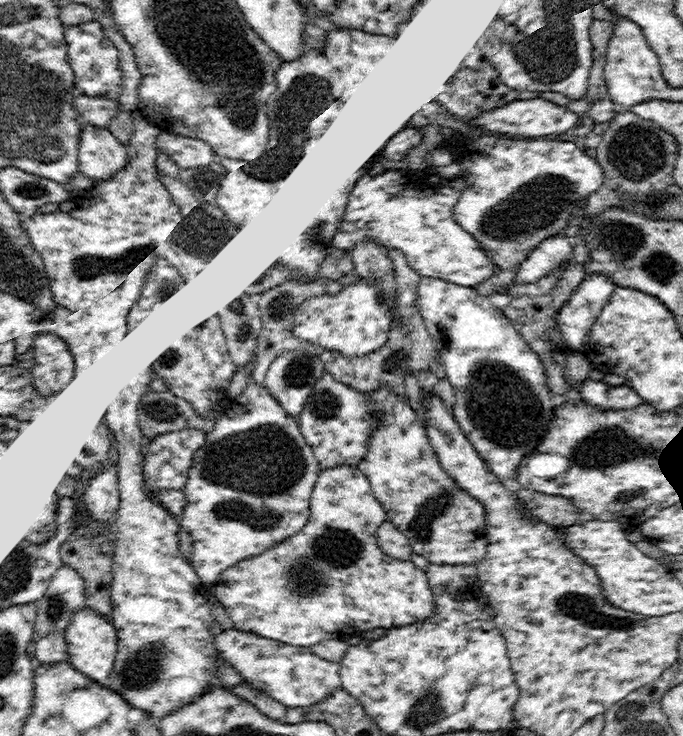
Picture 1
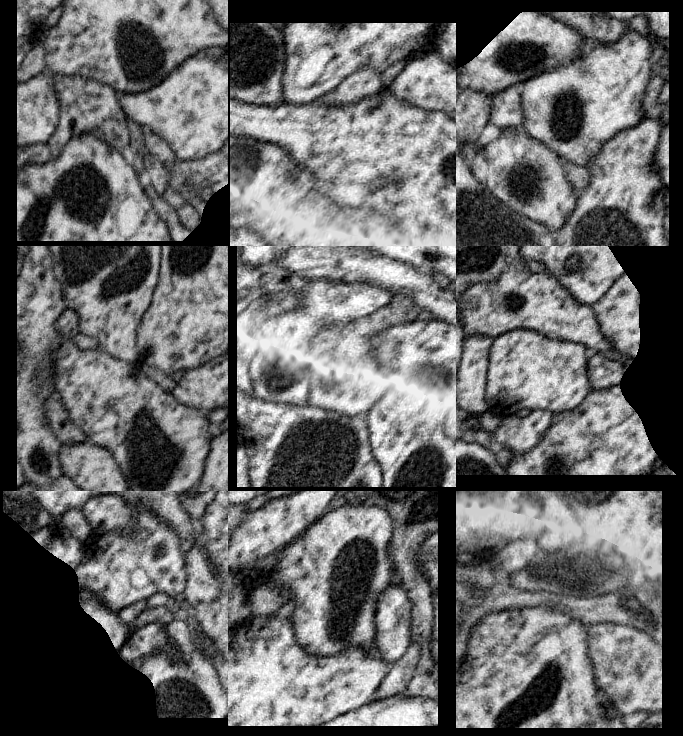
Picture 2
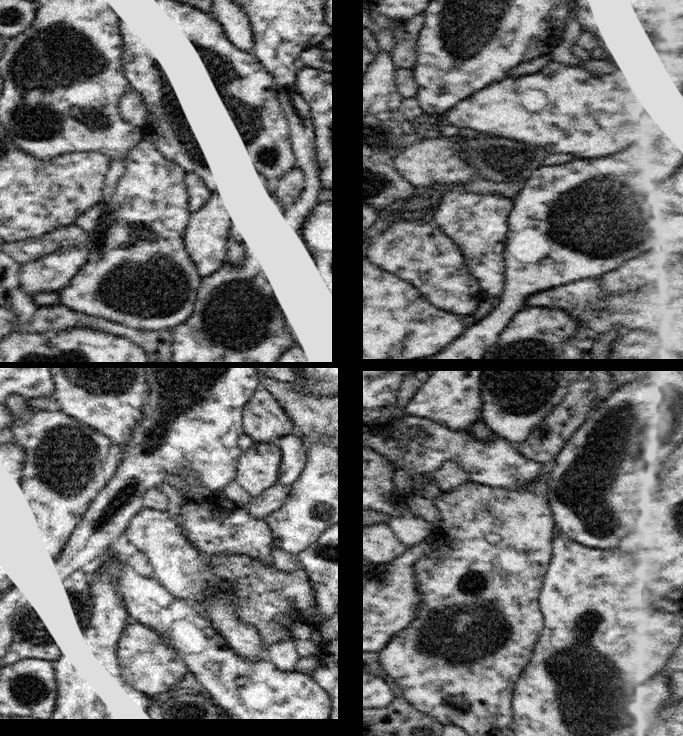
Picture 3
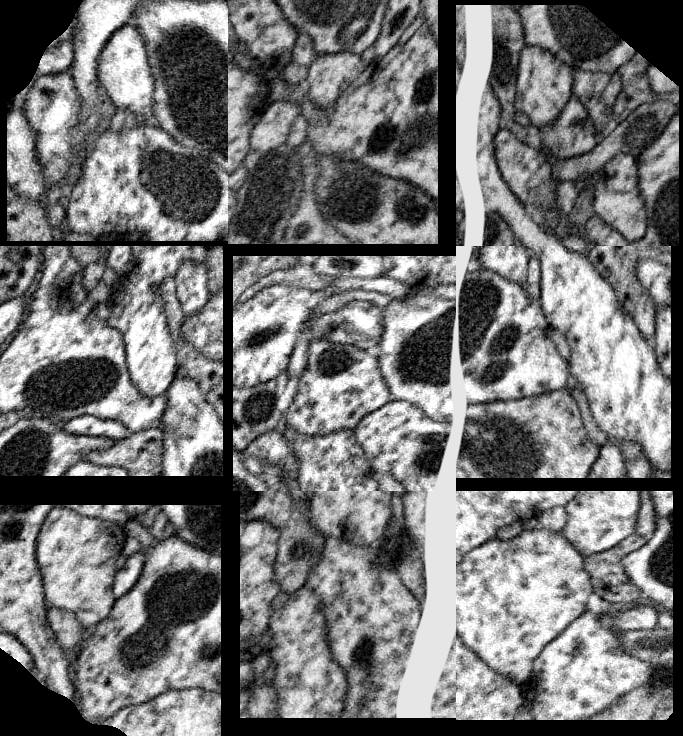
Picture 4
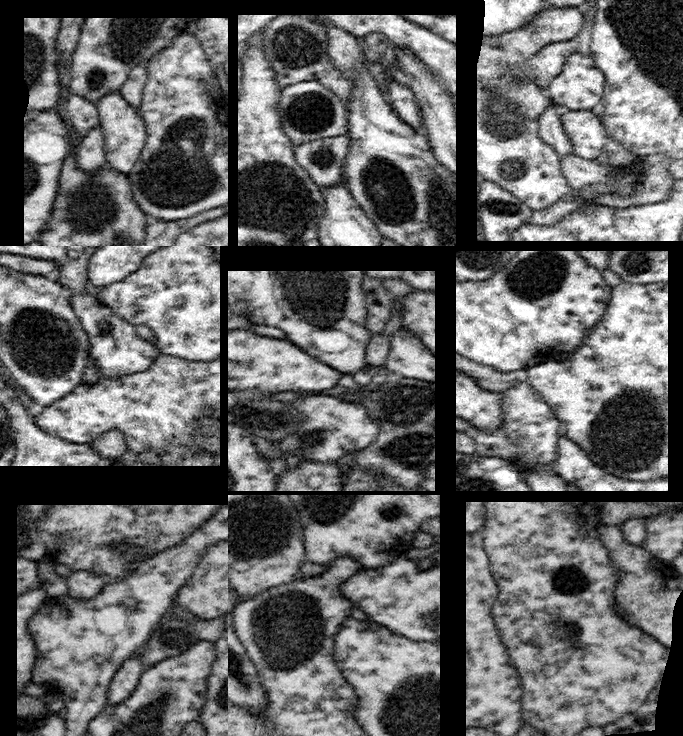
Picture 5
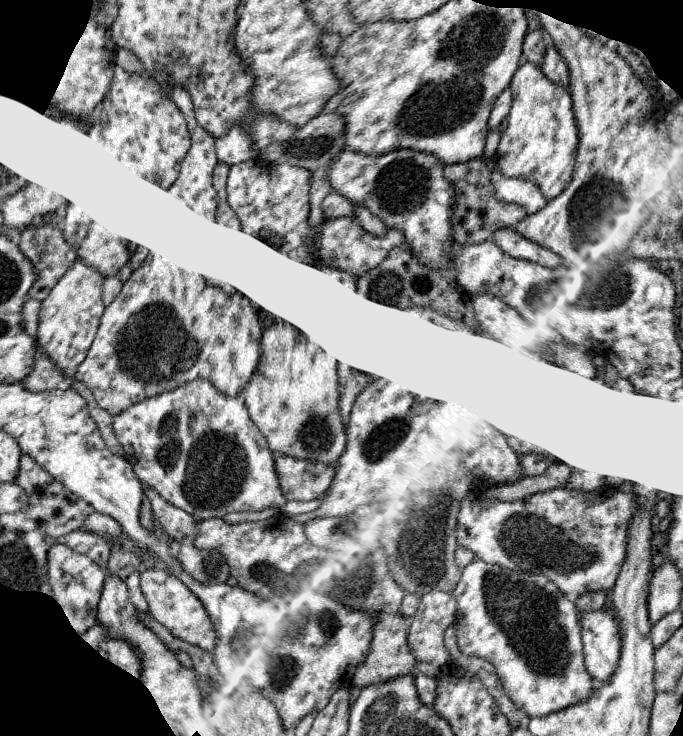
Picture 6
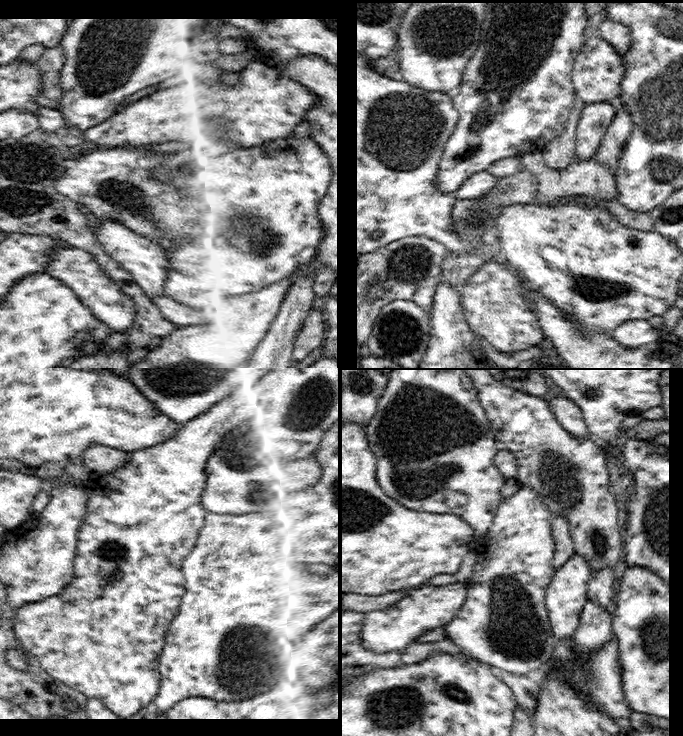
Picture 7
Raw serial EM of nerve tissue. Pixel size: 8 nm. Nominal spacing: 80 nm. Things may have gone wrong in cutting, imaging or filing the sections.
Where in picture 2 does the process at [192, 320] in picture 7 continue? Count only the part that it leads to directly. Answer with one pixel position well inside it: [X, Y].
[397, 676]

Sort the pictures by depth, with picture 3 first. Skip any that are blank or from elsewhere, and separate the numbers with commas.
3, 5, 7, 2, 1, 4, 6

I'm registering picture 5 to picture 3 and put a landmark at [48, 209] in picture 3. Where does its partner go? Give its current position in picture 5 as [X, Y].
[469, 339]

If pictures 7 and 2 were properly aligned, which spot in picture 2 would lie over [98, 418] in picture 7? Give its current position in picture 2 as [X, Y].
[335, 49]

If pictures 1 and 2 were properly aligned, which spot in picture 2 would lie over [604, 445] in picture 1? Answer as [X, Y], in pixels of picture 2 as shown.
[554, 464]

